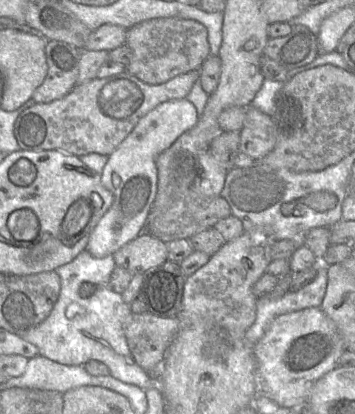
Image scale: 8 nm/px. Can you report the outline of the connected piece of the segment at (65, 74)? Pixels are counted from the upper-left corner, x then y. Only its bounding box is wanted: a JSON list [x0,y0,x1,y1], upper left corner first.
[34,40,81,103]

